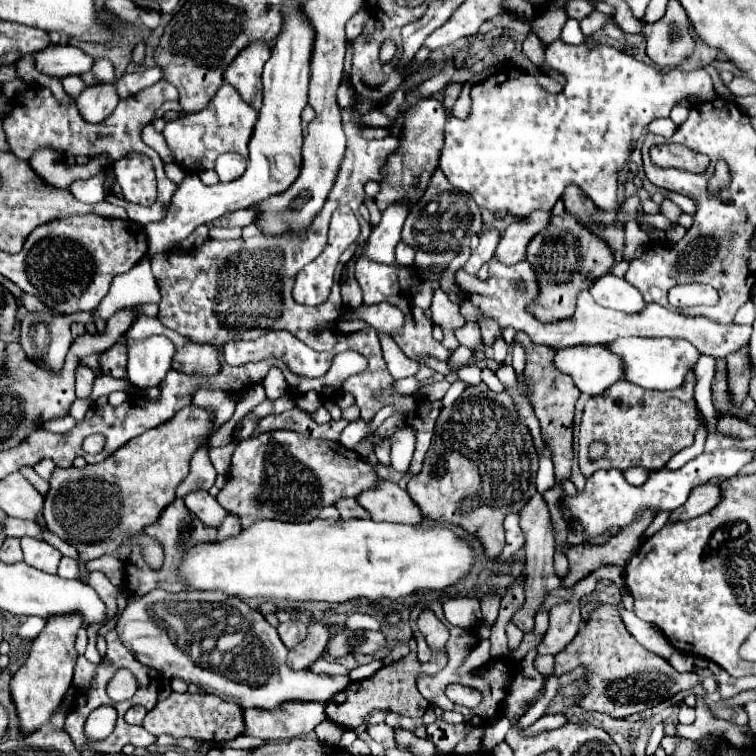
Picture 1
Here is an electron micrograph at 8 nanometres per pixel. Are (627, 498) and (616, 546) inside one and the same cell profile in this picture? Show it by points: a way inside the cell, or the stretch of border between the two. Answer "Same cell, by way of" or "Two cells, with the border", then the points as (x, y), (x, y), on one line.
Two cells, with the border (611, 534), (629, 525), (645, 509), (656, 509), (658, 512)

